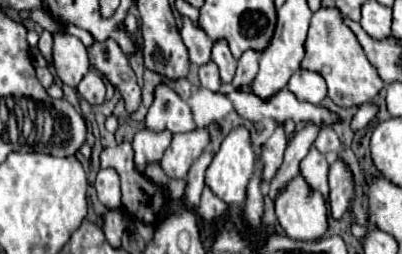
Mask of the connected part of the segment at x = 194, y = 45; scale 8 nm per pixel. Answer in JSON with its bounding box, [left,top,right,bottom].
[180,16,212,66]

